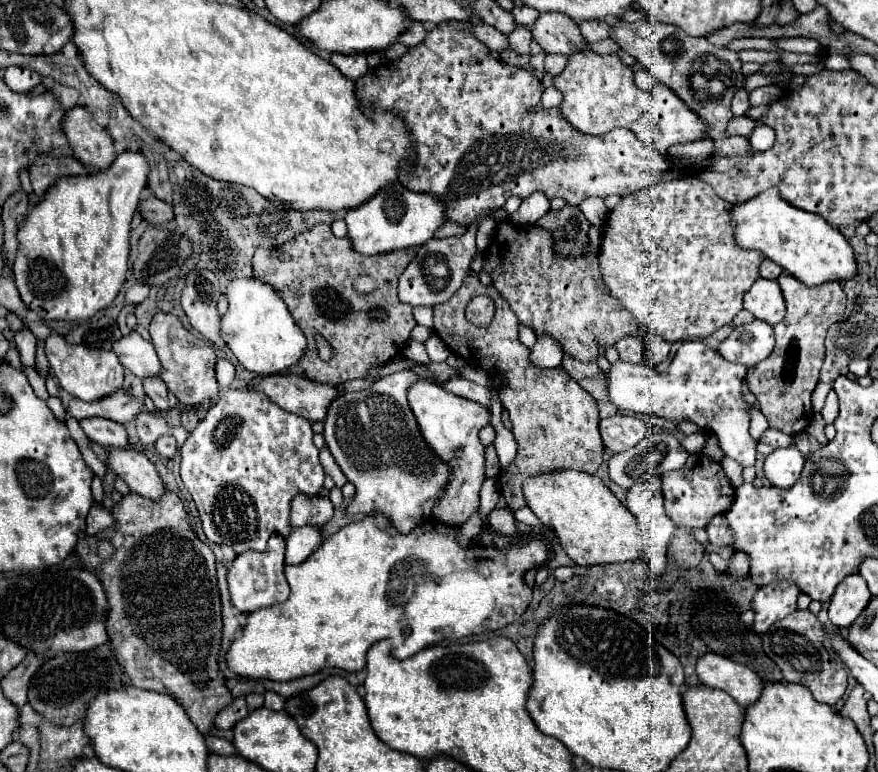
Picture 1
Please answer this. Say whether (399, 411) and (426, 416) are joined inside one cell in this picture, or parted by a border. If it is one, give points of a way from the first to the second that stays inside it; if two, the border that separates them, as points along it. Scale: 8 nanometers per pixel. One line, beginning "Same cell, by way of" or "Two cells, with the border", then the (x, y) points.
Two cells, with the border (422, 377), (407, 388), (406, 397), (414, 414), (415, 422), (418, 424), (419, 434), (422, 434), (432, 453), (447, 467)

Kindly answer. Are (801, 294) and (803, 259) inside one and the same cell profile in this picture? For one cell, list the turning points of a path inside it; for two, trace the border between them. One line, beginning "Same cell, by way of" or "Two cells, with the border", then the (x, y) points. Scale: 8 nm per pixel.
Two cells, with the border (783, 272), (793, 275), (804, 285), (809, 285), (810, 287), (816, 287), (816, 285), (827, 282), (841, 282)

